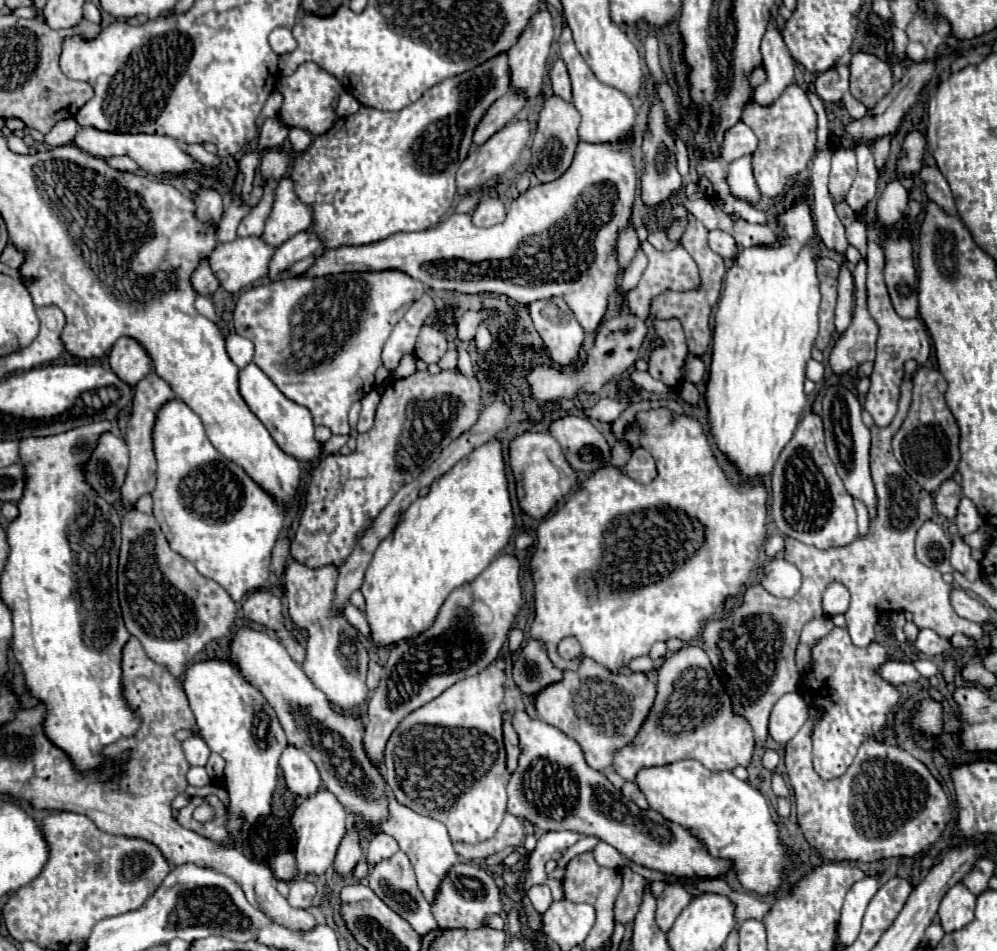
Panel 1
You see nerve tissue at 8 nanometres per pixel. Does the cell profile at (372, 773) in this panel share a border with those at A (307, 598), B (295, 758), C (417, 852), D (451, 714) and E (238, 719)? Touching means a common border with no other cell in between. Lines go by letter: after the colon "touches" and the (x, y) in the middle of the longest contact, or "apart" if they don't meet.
A: touches (325, 694)
B: touches (311, 759)
C: touches (387, 811)
D: touches (385, 782)
E: touches (263, 695)

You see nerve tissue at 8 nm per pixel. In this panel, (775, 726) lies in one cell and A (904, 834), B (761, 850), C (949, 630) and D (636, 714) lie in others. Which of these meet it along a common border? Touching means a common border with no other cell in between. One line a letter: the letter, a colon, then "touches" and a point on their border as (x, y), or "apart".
A: touches (800, 727)
B: apart
C: touches (772, 709)
D: apart

